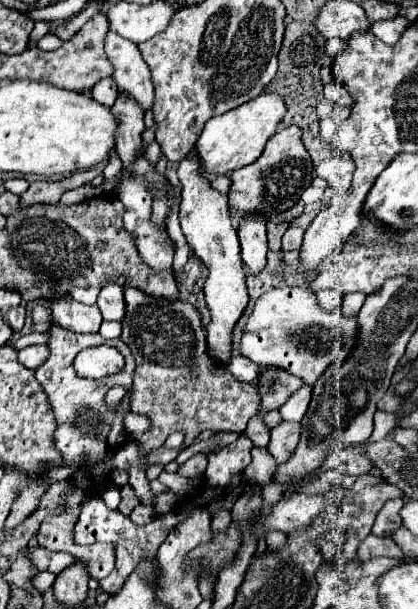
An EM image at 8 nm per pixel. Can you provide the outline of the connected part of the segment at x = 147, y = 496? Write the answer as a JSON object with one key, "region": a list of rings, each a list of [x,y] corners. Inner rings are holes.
{"region":[[[132,465],[132,467],[128,469],[128,475],[130,475],[128,483],[134,487],[134,491],[136,491],[136,495],[140,497],[140,501],[142,501],[144,505],[152,505],[154,493],[150,491],[150,483],[148,483],[148,479],[146,479],[146,475],[144,475],[144,469],[138,467],[138,465]]]}

